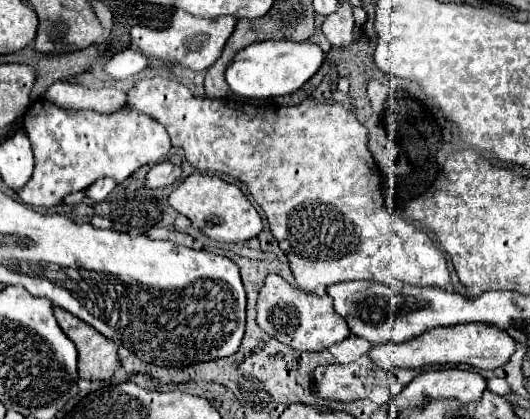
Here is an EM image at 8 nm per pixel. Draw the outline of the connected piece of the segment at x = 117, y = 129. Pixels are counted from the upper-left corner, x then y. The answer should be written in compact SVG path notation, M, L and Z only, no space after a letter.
M38 99L24 115L24 131L32 143L36 165L32 179L18 191L18 197L26 205L38 207L54 207L68 193L84 191L100 177L122 183L142 165L162 161L172 147L166 129L156 119L128 107L116 113L96 113L62 109L48 99Z

